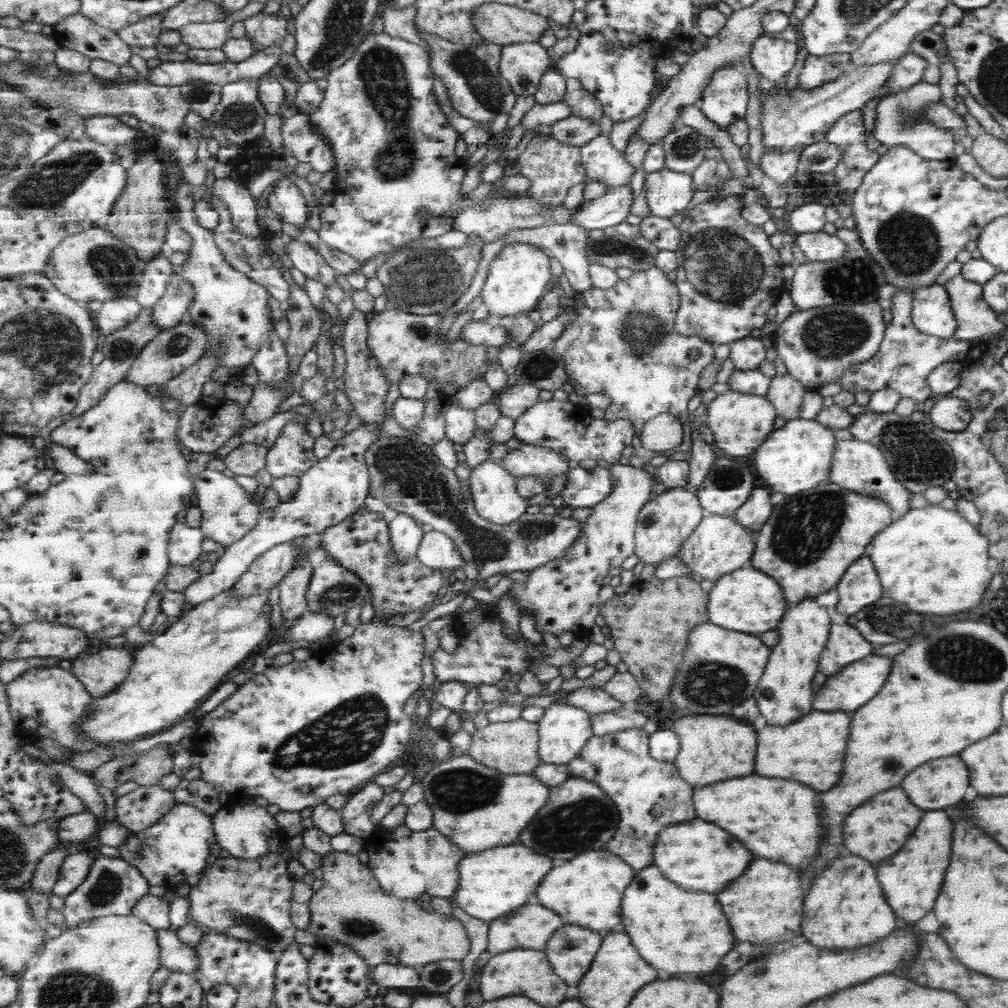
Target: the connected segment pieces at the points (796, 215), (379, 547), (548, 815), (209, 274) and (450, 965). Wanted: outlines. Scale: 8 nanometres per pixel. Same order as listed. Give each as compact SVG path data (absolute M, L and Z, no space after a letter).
M815 203L804 204L794 208L783 219L783 228L786 232L795 235L804 232L819 232L825 224L824 206Z
M357 511L348 516L341 524L326 528L320 535L320 544L329 558L335 559L339 565L352 570L370 586L370 603L375 615L397 616L419 610L433 602L441 588L447 585L447 574L439 569L431 568L411 558L407 564L399 564L395 556L394 544L391 540L390 522L385 520L381 512Z
M571 777L553 787L550 799L542 809L531 822L531 828L523 830L519 844L553 858L555 866L559 866L559 860L571 860L581 852L605 850L619 828L618 804L597 784L580 777Z
M182 179L180 183L178 184L175 201L177 204L177 211L179 211L179 217L177 220L178 225L182 226L187 232L190 233L192 236L192 239L194 240L192 249L189 252L189 259L181 265L181 267L178 269L176 268L175 274L176 278L178 277L183 278L185 282L189 282L189 286L193 286L193 292L195 292L195 299L193 299L193 305L191 305L191 309L189 309L189 313L187 313L187 320L189 322L193 322L195 326L201 326L205 330L205 334L207 334L207 352L213 352L213 356L217 358L217 360L220 361L220 366L228 366L228 367L234 367L234 366L249 366L249 364L252 364L252 362L255 360L257 356L257 352L261 352L261 344L263 344L263 338L269 336L269 332L273 332L273 327L275 325L275 320L273 320L273 317L271 317L271 308L269 308L269 297L271 297L271 293L267 291L267 288L265 286L253 281L253 278L249 277L249 275L245 275L243 272L239 272L235 270L233 265L226 259L226 256L221 252L221 249L218 247L218 244L216 243L215 237L214 237L214 231L211 229L205 228L204 226L201 226L199 224L197 215L195 214L195 205L196 201L195 198L193 198L193 185L191 185L189 182L187 182L187 179Z
M451 959L426 964L420 975L421 988L426 988L430 994L437 995L451 992L451 988L465 978L461 960Z

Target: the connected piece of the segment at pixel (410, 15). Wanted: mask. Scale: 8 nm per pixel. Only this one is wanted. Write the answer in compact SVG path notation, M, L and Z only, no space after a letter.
M416 4L402 9L385 7L382 11L382 31L387 32L393 38L399 37L410 40L415 44L419 44L425 51L430 52L430 46L420 37L420 33L416 28L417 11L418 6Z

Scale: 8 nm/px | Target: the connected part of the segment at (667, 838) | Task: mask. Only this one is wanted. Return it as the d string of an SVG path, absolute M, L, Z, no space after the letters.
M691 820L683 824L669 826L660 832L657 846L655 846L655 864L675 880L681 888L691 890L705 890L705 892L717 892L727 882L737 878L745 866L751 860L751 854L725 830L707 824L703 820Z

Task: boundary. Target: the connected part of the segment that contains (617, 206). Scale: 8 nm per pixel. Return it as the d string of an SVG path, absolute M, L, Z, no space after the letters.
M629 184L609 189L604 195L584 201L570 220L587 230L609 228L625 223L634 203Z

